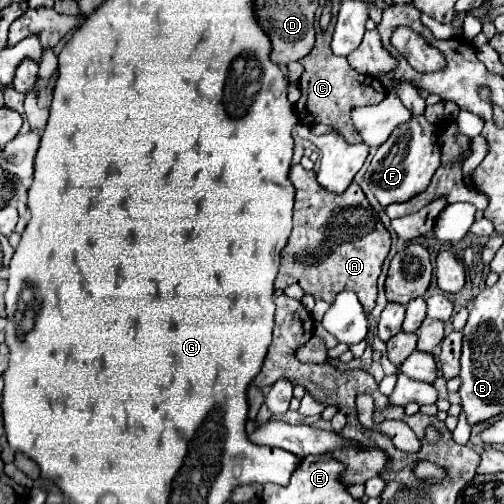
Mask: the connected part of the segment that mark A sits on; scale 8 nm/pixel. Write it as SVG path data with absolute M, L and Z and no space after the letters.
M300 164L290 168L290 180L296 188L296 204L294 204L294 228L290 242L282 250L282 260L280 260L280 272L274 282L276 288L286 288L290 284L300 284L306 294L312 294L318 300L334 302L334 298L342 290L352 290L362 308L364 314L370 314L376 306L376 280L382 270L382 262L386 260L390 252L390 234L376 216L374 208L366 200L364 192L356 182L348 186L348 190L340 196L328 194L324 188L318 186L316 182L316 172L314 170L304 170Z

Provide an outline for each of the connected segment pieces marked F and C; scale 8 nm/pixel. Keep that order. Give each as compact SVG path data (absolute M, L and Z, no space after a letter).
M396 82L396 90L400 94L400 100L404 106L412 112L412 118L396 130L392 130L390 138L376 150L368 170L366 170L366 182L378 202L382 206L394 204L394 202L406 202L426 190L428 182L432 180L434 172L440 166L440 148L436 144L436 126L430 124L424 118L424 100L418 96L418 90L414 86L408 86L406 82Z
M334 16L332 22L328 26L328 32L316 36L316 44L312 48L312 52L308 56L304 56L300 60L300 64L304 66L304 72L300 76L300 90L302 90L302 98L296 104L296 110L302 118L304 124L314 126L314 124L328 124L332 126L336 132L340 132L340 136L354 144L360 142L360 136L356 134L352 120L350 120L350 110L352 106L368 106L368 104L378 104L386 90L378 80L370 80L364 74L358 74L354 68L350 68L348 60L342 56L336 56L330 50L330 40L334 34Z

